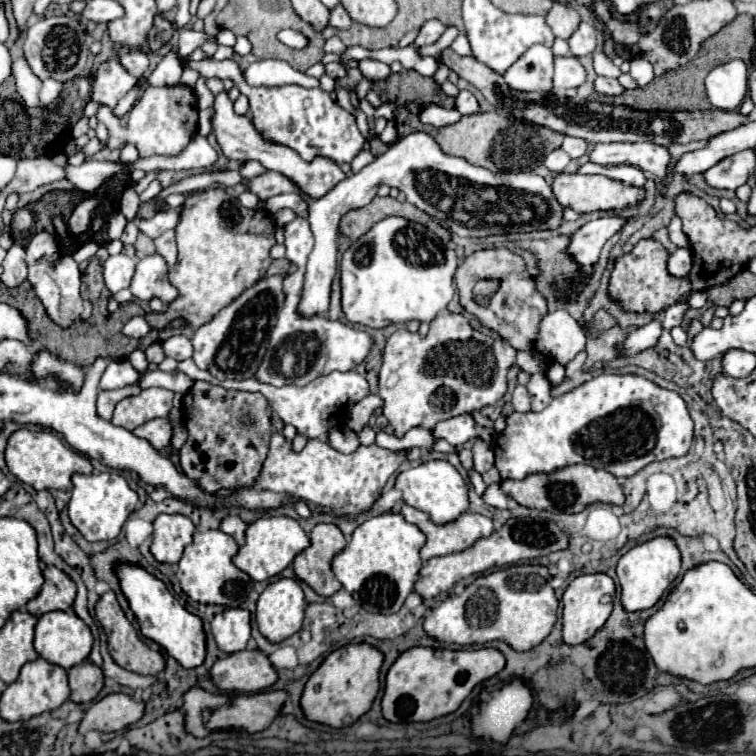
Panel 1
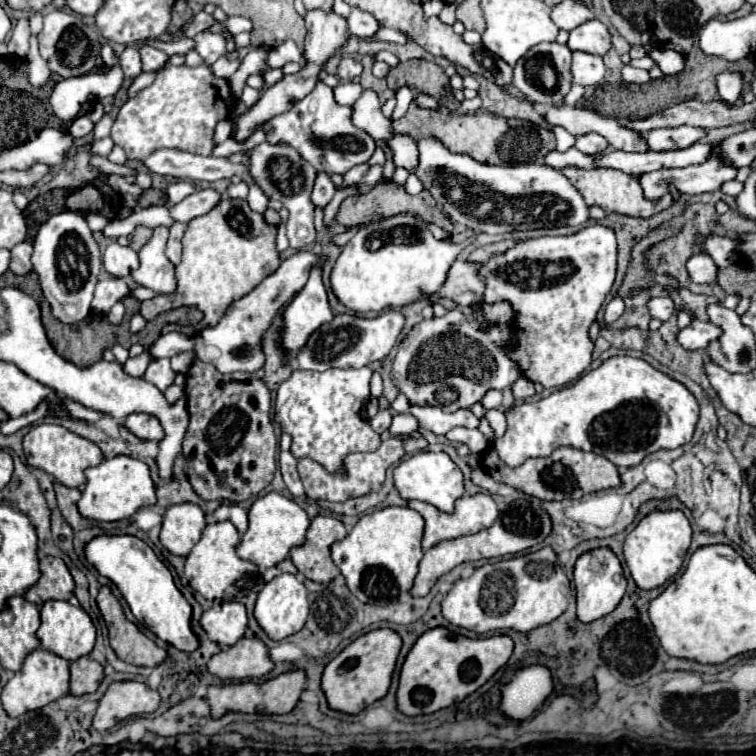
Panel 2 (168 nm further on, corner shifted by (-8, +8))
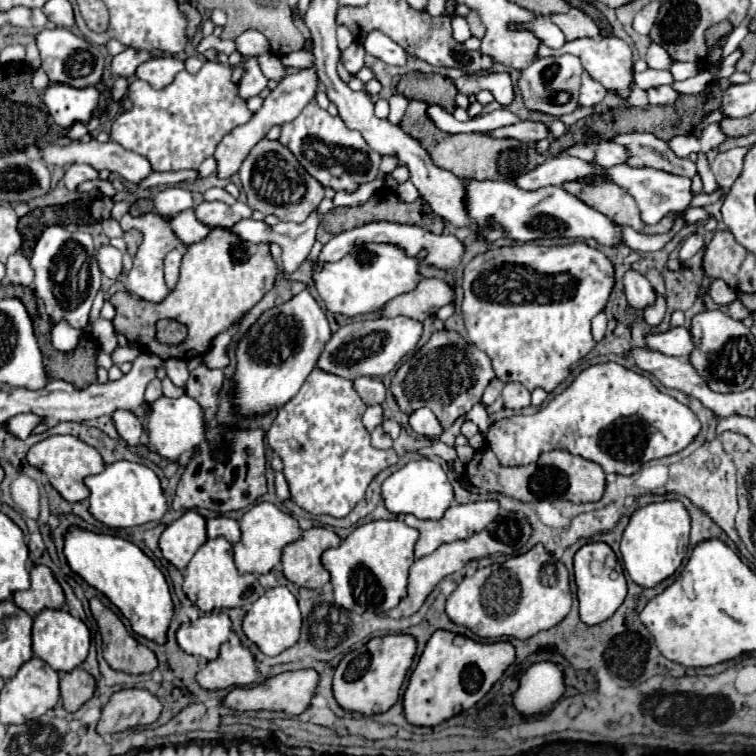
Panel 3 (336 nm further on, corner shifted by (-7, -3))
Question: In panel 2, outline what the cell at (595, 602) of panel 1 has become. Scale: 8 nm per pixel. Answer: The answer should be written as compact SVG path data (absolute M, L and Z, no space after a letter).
M600 547L582 553L574 565L574 585L576 585L576 599L578 599L578 619L582 623L596 621L608 615L610 611L614 611L626 591L622 565L614 555L614 551L608 547Z

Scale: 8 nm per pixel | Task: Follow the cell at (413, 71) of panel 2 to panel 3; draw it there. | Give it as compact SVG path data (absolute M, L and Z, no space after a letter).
M409 72L401 76L397 84L397 92L409 100L421 100L427 104L439 104L443 110L455 110L457 88L447 76L441 74L421 74Z

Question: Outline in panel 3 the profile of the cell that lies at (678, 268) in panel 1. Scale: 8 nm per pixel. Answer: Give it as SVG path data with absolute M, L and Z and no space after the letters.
M711 280L707 294L713 298L717 304L731 304L735 300L735 292L723 282L723 280Z

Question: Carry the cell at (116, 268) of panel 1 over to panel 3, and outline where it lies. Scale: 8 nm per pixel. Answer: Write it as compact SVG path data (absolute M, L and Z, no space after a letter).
M103 246L97 252L97 260L99 260L99 268L101 272L109 278L109 280L117 280L123 272L123 264L121 264L121 252L113 246Z

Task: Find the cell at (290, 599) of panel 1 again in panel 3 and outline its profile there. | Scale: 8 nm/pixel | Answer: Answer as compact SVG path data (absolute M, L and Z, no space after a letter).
M277 586L267 590L245 614L243 632L267 656L277 656L283 650L291 648L299 640L299 632L301 632L301 612L297 606L297 598L289 592L287 586Z

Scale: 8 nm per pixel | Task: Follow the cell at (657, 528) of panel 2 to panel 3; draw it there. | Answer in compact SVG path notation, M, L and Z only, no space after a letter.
M679 500L647 504L635 510L621 540L621 556L631 580L641 588L655 588L665 578L673 576L687 554L689 526L689 514Z

